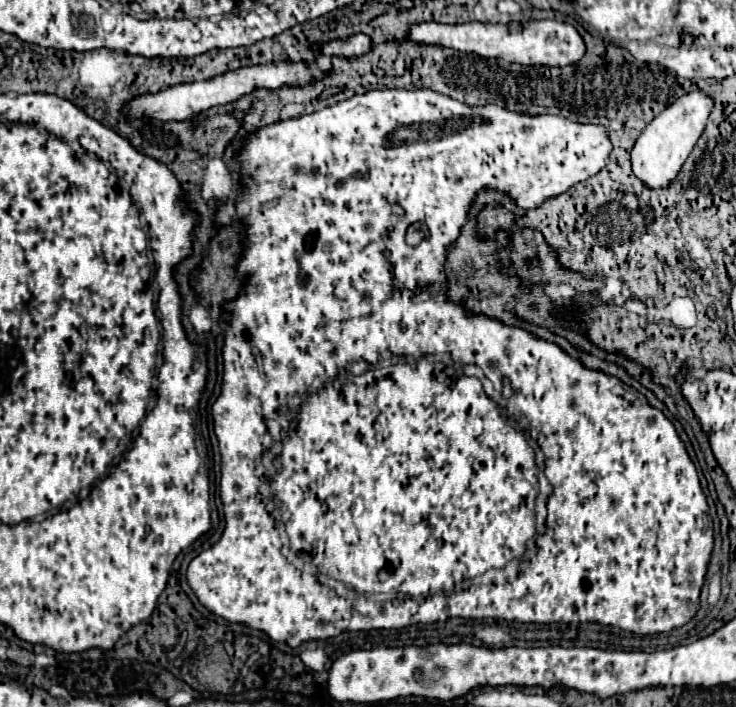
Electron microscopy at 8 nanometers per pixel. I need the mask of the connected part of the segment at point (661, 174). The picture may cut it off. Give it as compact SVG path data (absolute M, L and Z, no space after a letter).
M692 90L678 100L674 100L664 112L660 112L640 134L636 146L632 148L632 170L634 174L648 186L658 188L658 186L668 186L682 164L686 162L688 154L692 152L694 144L702 136L706 122L710 118L710 112L714 108L712 96L708 96L706 90Z

